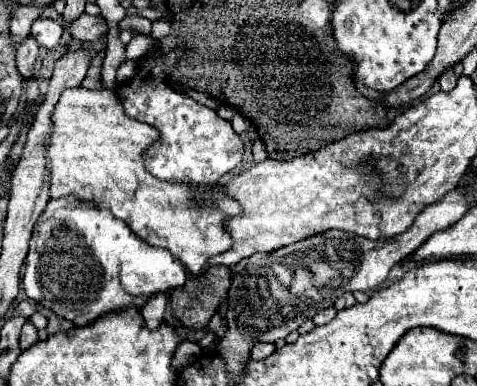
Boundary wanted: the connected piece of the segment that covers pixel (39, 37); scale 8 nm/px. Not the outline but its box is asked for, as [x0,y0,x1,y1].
[31,19,63,49]

